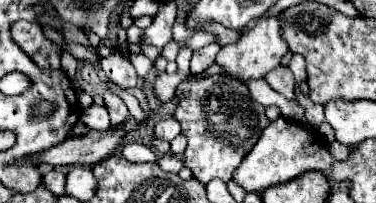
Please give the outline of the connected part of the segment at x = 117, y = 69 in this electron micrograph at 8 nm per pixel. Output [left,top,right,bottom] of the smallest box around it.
[102,49,138,89]

